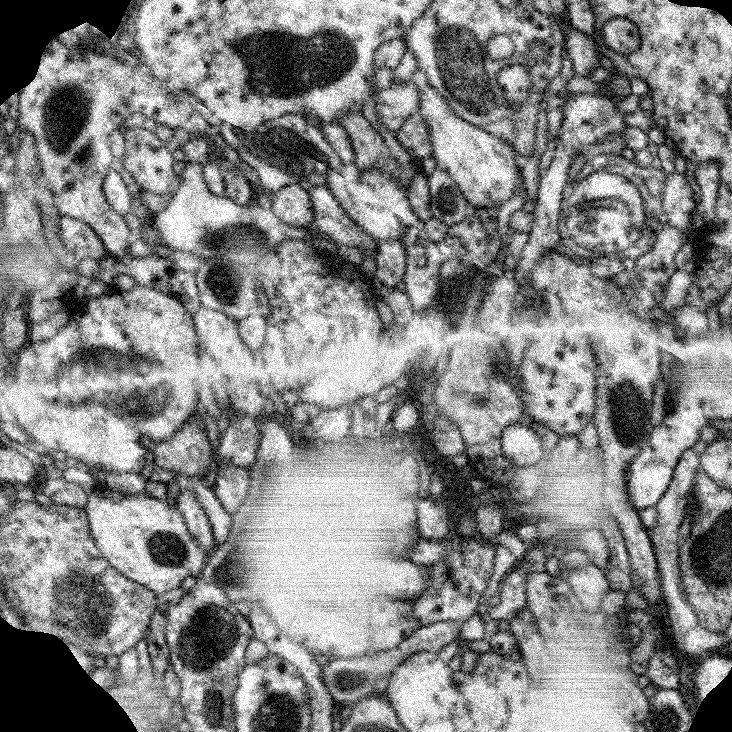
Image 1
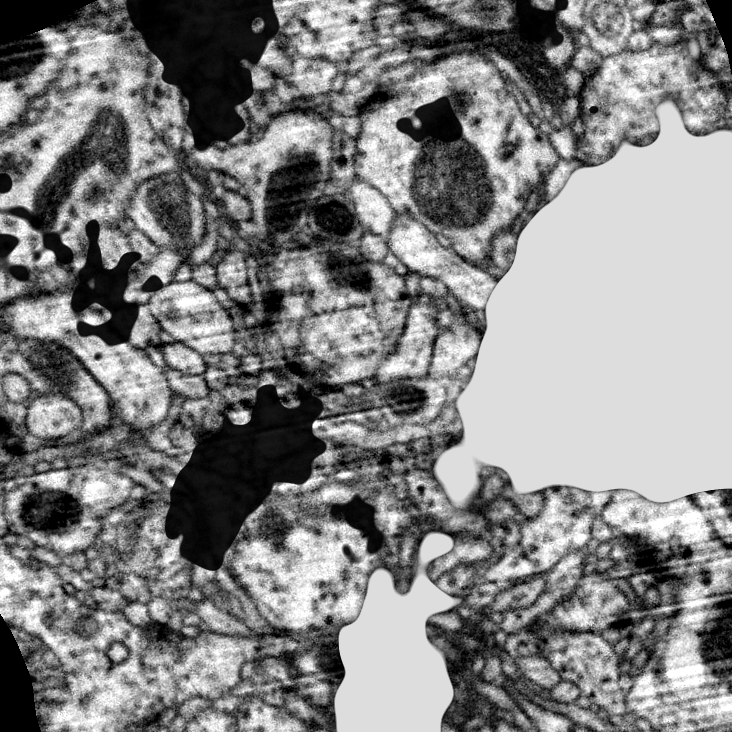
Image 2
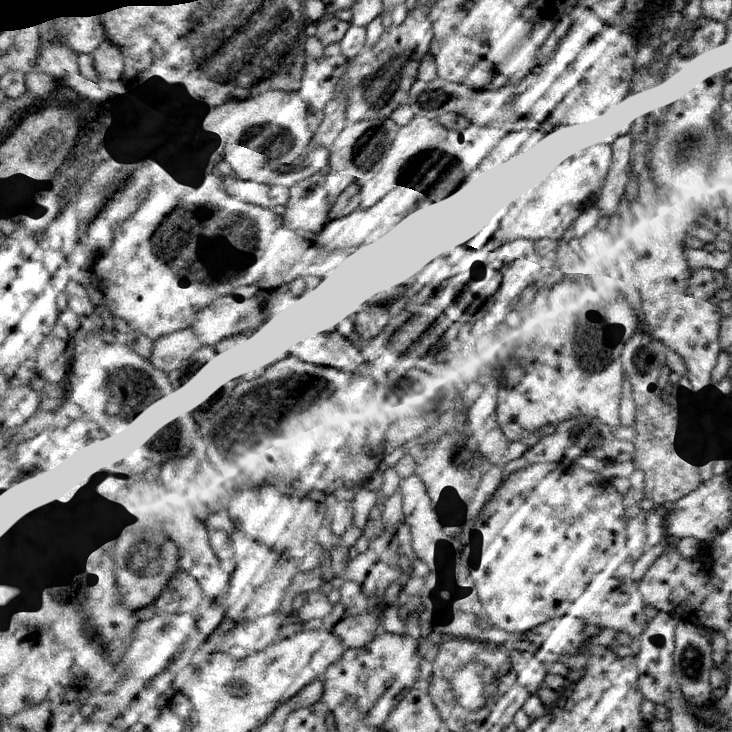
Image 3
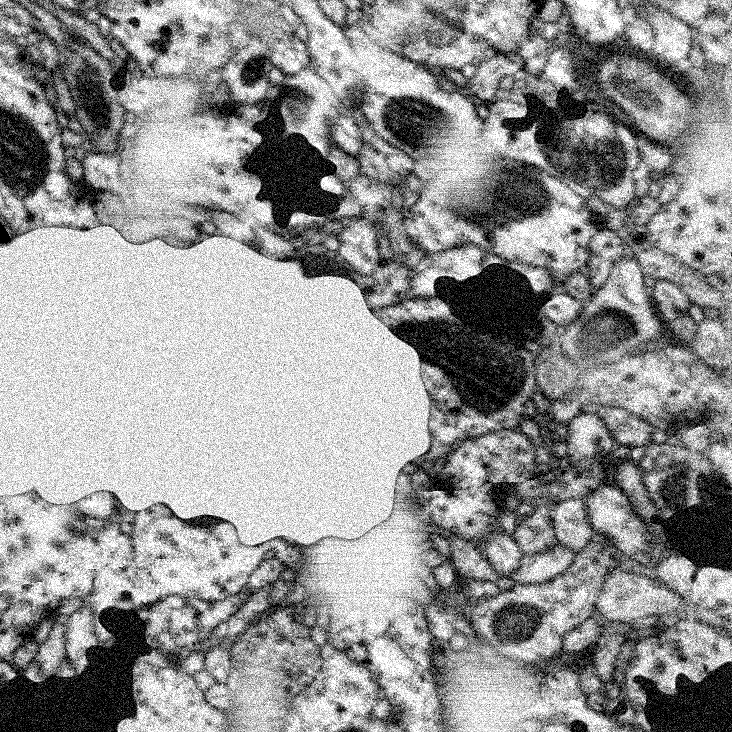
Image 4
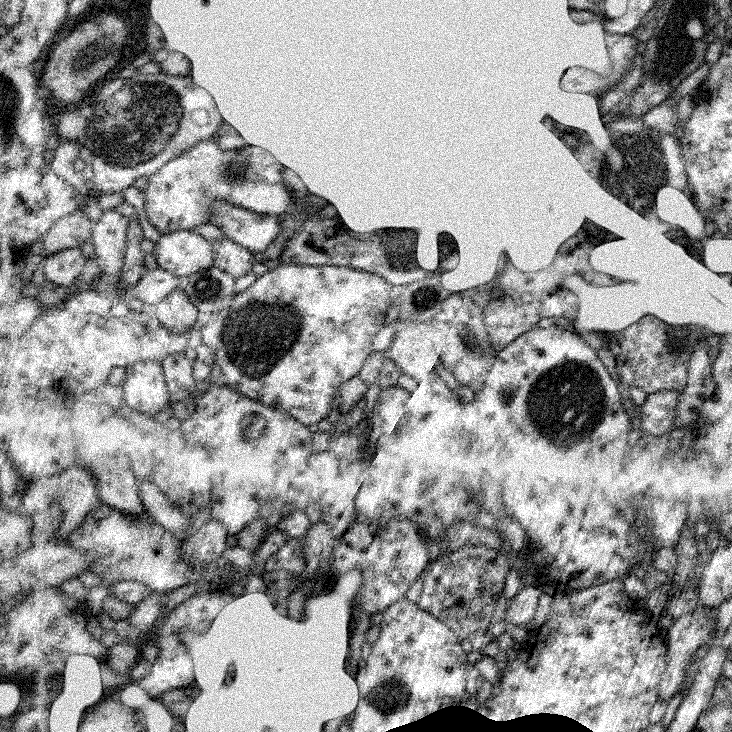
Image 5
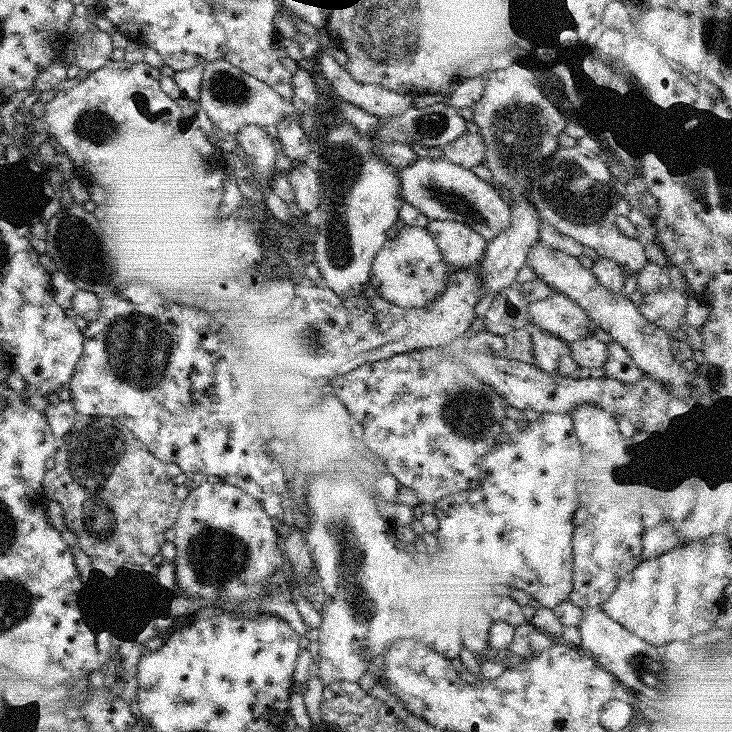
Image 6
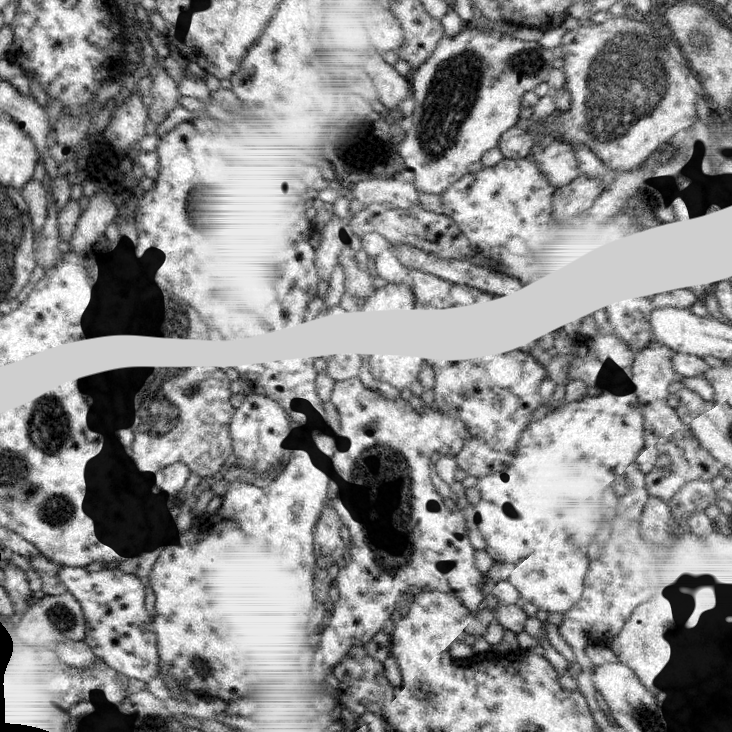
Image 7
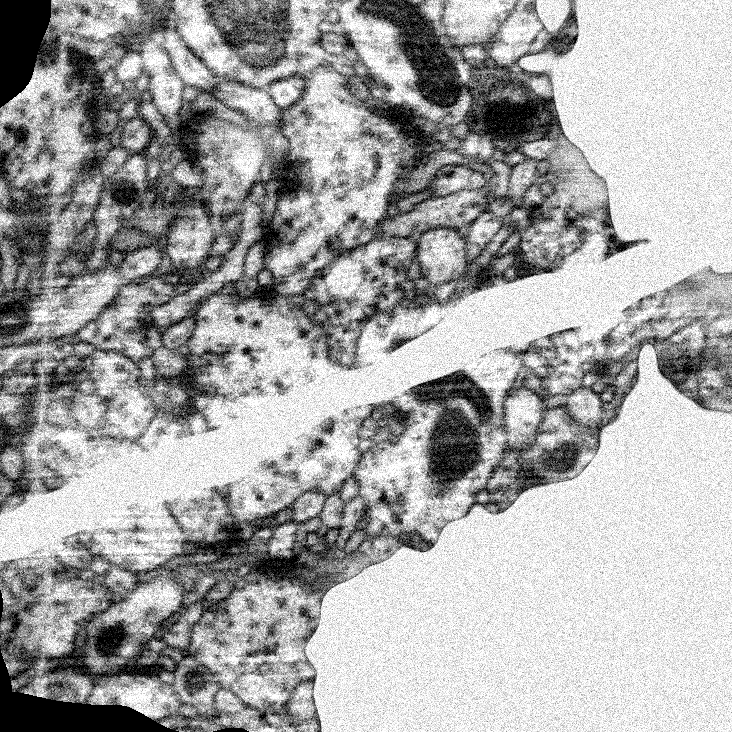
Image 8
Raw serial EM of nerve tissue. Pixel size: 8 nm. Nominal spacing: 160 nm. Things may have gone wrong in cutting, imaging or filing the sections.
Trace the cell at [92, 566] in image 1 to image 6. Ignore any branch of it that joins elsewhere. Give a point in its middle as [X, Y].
[413, 37]

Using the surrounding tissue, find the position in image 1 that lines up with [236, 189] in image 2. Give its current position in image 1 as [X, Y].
[221, 188]

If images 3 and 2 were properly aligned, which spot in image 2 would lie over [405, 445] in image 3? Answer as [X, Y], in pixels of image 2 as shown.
[344, 410]

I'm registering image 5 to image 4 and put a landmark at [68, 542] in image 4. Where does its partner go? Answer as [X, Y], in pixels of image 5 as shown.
[696, 453]

